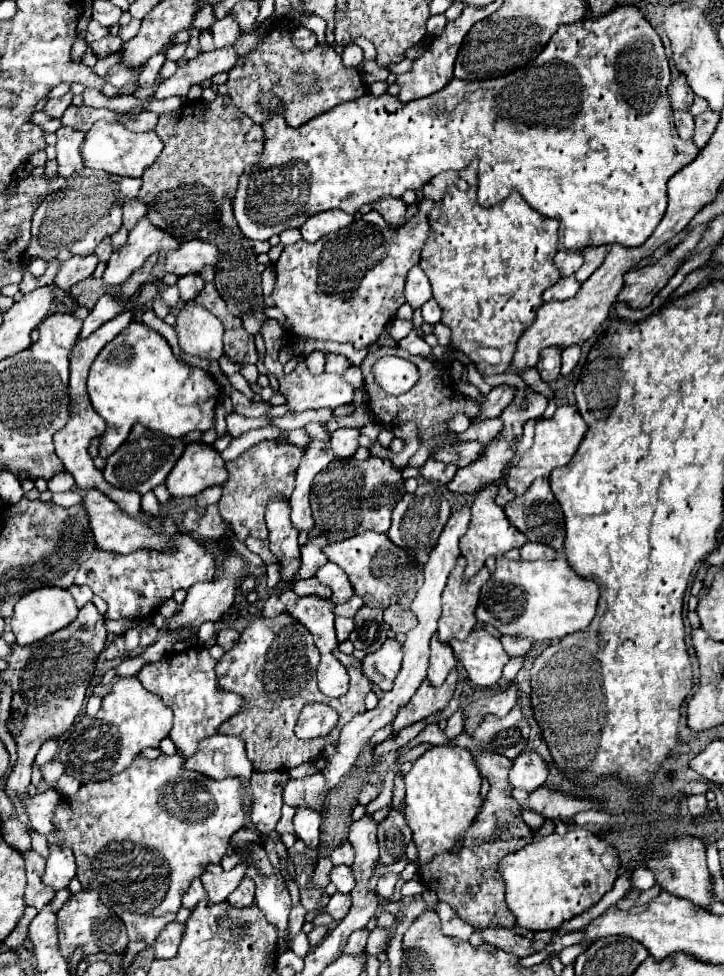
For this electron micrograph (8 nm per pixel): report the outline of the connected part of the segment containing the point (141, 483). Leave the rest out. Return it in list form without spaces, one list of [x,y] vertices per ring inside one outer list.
[[[134,424],[130,436],[126,438],[126,442],[112,454],[106,458],[106,466],[104,466],[104,478],[108,484],[114,484],[116,488],[126,488],[126,490],[134,490],[138,494],[146,494],[150,492],[154,486],[162,484],[168,476],[168,472],[174,468],[176,460],[182,456],[186,444],[184,440],[174,440],[166,434],[158,434],[158,432],[150,432],[140,424]]]

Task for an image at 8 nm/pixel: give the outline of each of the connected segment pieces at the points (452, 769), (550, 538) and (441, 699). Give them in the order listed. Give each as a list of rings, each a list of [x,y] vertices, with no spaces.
[[[434,746],[412,764],[412,770],[404,776],[404,784],[406,784],[404,816],[412,830],[414,844],[418,850],[414,864],[422,868],[436,854],[450,850],[456,844],[456,838],[470,828],[482,804],[480,798],[482,778],[478,774],[472,754],[466,748]]]
[[[538,478],[534,480],[534,484],[526,490],[526,494],[514,498],[512,502],[508,502],[504,506],[504,512],[508,516],[508,520],[532,542],[544,542],[552,548],[556,548],[558,552],[562,550],[562,542],[564,542],[564,514],[562,514],[562,508],[560,504],[556,502],[552,490],[550,490],[550,484],[548,484],[548,478]]]
[[[452,668],[450,678],[446,678],[446,682],[438,688],[434,688],[428,680],[424,680],[420,684],[420,688],[416,690],[416,694],[410,698],[410,702],[401,707],[398,716],[394,718],[394,722],[392,722],[394,732],[442,710],[448,704],[448,700],[452,698],[454,688],[456,688],[456,668]]]

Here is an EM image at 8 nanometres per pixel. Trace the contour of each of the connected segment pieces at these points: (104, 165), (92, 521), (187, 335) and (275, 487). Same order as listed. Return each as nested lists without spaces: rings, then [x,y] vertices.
[[[96,122],[90,132],[86,134],[86,140],[82,142],[82,160],[88,168],[96,168],[96,170],[104,170],[108,174],[116,174],[116,176],[130,176],[130,178],[140,178],[142,172],[154,164],[154,160],[158,158],[158,154],[162,152],[164,144],[158,138],[158,134],[154,130],[150,132],[134,132],[128,130],[124,124],[112,124],[112,122]]]
[[[88,490],[88,492],[86,492],[86,496],[84,496],[84,500],[82,500],[82,506],[84,506],[84,510],[86,510],[88,524],[90,524],[90,530],[92,530],[94,542],[96,542],[96,548],[100,548],[100,550],[106,550],[106,552],[130,554],[130,552],[134,552],[134,550],[140,550],[140,548],[166,550],[166,548],[168,548],[168,544],[172,542],[172,536],[178,532],[178,528],[174,526],[174,522],[172,522],[170,518],[162,518],[162,516],[158,516],[158,518],[160,518],[160,520],[162,520],[162,524],[164,524],[164,532],[152,532],[152,530],[150,530],[150,528],[146,528],[146,524],[142,524],[140,520],[134,520],[134,518],[126,516],[126,514],[124,514],[124,512],[118,508],[118,504],[116,504],[116,502],[112,502],[108,496],[104,496],[104,494],[102,494],[102,492],[98,492],[98,490]]]
[[[186,302],[176,320],[180,348],[202,360],[218,360],[222,352],[222,322],[194,302]]]
[[[260,442],[248,448],[244,454],[240,454],[236,460],[228,462],[228,480],[222,488],[218,510],[220,510],[220,516],[226,522],[230,522],[240,542],[246,542],[248,538],[260,538],[260,540],[268,538],[268,532],[264,526],[266,502],[276,492],[290,496],[290,492],[294,490],[294,476],[296,476],[296,468],[302,454],[304,454],[304,448],[298,448],[292,444],[282,446],[278,442]]]

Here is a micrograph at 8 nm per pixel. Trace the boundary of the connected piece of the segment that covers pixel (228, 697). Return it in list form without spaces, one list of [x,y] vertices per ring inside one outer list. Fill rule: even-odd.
[[[190,646],[182,652],[172,652],[162,656],[158,662],[146,664],[136,678],[154,694],[158,694],[166,706],[174,710],[174,726],[170,730],[170,738],[176,744],[178,752],[184,756],[194,756],[198,752],[198,744],[206,738],[218,732],[220,724],[226,722],[230,716],[238,714],[242,710],[242,696],[234,692],[226,692],[218,686],[216,672],[214,672],[216,660],[210,656],[210,650],[206,646]]]

